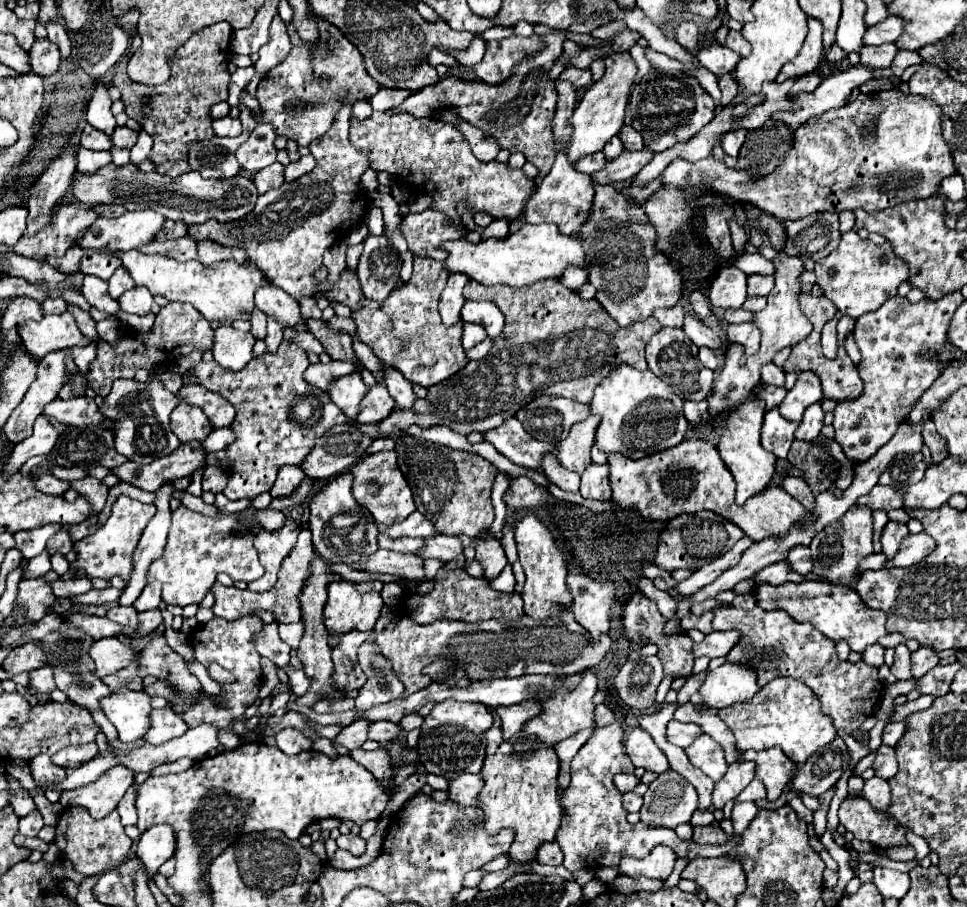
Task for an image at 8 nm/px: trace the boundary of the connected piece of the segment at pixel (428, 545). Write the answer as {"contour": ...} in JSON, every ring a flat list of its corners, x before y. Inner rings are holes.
{"contour":[[436,535,436,537,428,537,424,539,424,547,416,551,418,557,428,559,428,557,436,557,436,559,444,559,444,561,452,561,456,555,462,553,462,545,458,537,448,537,448,535]]}

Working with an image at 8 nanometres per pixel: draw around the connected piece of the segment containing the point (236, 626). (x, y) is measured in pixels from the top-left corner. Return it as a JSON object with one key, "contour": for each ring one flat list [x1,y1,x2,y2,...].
{"contour":[[216,617,192,633,194,659,206,667,208,667,208,661,220,663,224,669,228,669,236,677,236,683,224,685,224,693,216,697,216,703,226,707,214,707,212,699,202,699,198,705,188,709,188,713,182,715,188,727,210,723,220,729,222,725,228,725,230,721,238,719,256,701,258,689,262,687,262,669,260,669,260,655,256,653,256,645,252,645,252,633,260,629,260,625,262,623,258,617,240,617,236,621,226,621]]}

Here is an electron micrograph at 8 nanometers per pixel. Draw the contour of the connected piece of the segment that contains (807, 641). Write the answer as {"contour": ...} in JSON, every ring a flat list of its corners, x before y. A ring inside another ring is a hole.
{"contour":[[756,607,750,613,744,613,744,609,718,609,712,625,720,627,720,631,738,629,742,633,740,643,728,653,728,661,754,667,760,687,776,675,788,675,802,681,816,693,822,705,820,711,832,717,834,729,844,729,848,735,854,735,854,731,860,731,864,719,877,711,882,697,878,667,869,666,863,660,857,663,842,661,842,665,838,665,834,641,824,637,818,629,812,629,810,623,798,623,786,611,764,611],[754,643,768,643,770,649,756,651],[766,667,770,667,770,671,766,671]]}

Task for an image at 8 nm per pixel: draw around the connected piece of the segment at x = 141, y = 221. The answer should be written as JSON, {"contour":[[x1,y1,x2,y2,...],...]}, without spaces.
{"contour":[[126,211,116,219,98,217,88,233,76,241,84,249,112,249,128,251,154,239,162,229,164,217,156,211]]}

